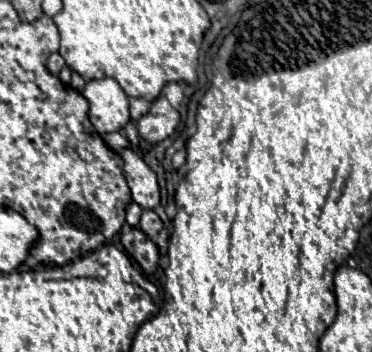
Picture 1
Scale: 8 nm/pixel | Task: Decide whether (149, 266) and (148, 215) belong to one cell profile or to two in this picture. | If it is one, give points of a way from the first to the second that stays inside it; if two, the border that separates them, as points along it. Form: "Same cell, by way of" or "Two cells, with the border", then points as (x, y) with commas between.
Two cells, with the border (139, 227), (151, 240), (154, 241)

